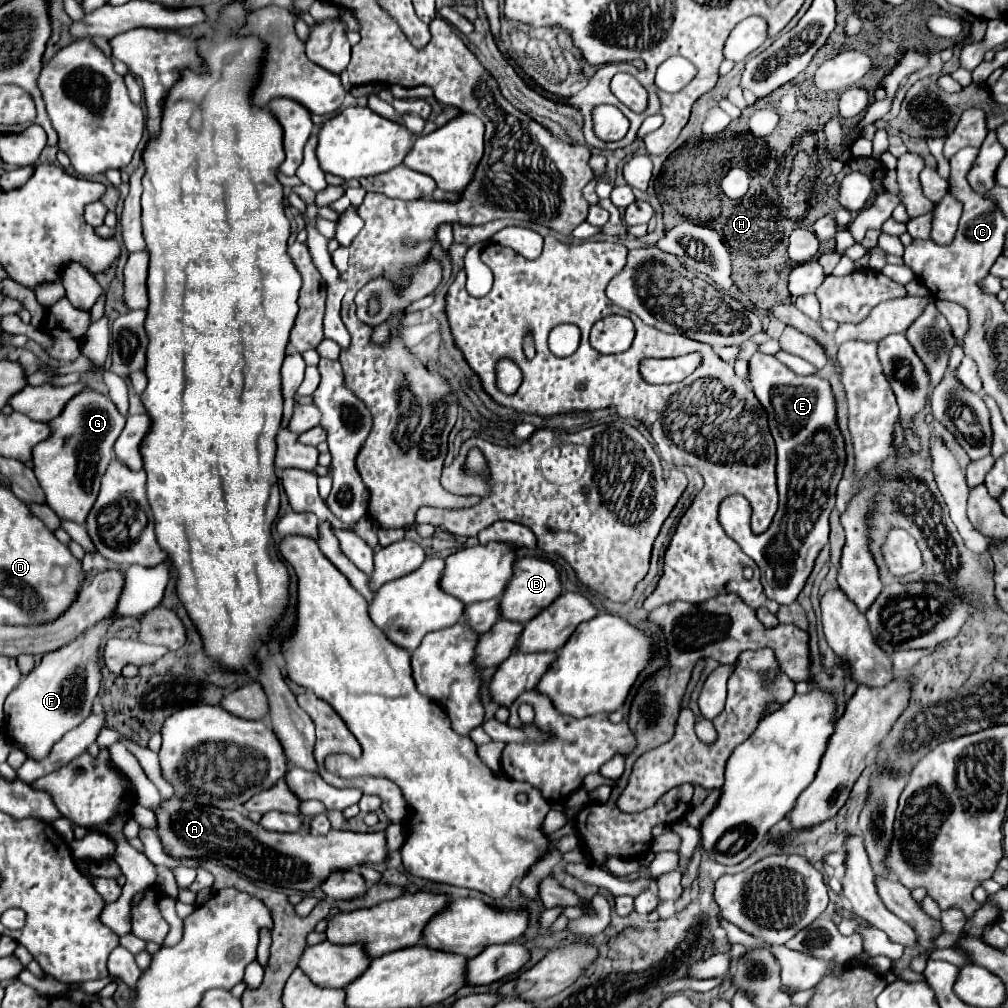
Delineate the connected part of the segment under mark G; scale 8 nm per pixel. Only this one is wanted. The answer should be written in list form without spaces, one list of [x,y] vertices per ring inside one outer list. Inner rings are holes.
[[[82,389],[66,407],[58,419],[48,421],[52,431],[50,439],[44,439],[32,451],[32,463],[36,479],[46,495],[46,503],[56,511],[58,517],[84,523],[88,511],[92,509],[102,475],[114,459],[114,443],[124,429],[126,417],[116,409],[116,405],[96,389]]]

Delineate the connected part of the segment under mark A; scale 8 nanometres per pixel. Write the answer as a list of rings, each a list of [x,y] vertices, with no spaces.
[[[186,799],[164,801],[156,811],[156,817],[158,837],[164,845],[164,853],[170,857],[212,857],[226,867],[244,873],[252,881],[264,881],[304,893],[320,887],[334,871],[358,871],[362,865],[386,861],[390,853],[384,831],[354,833],[330,829],[328,835],[312,835],[308,831],[272,833],[250,821],[240,811],[222,811]]]

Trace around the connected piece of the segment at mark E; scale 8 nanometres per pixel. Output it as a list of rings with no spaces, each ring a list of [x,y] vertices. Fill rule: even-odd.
[[[754,353],[750,359],[750,385],[758,401],[768,413],[770,433],[776,441],[776,455],[778,455],[776,477],[778,477],[780,509],[770,529],[764,535],[756,537],[756,535],[750,535],[748,509],[744,509],[742,497],[730,495],[720,503],[720,523],[726,535],[732,535],[732,539],[742,547],[742,551],[748,557],[752,557],[760,567],[761,583],[766,596],[779,604],[790,605],[792,601],[796,601],[808,575],[812,573],[814,559],[818,557],[820,549],[828,543],[828,533],[830,533],[828,517],[836,505],[836,487],[842,479],[844,465],[846,465],[846,445],[844,445],[844,437],[836,419],[836,399],[826,379],[818,375],[800,377],[792,369],[788,369],[784,363],[780,363],[774,355]]]

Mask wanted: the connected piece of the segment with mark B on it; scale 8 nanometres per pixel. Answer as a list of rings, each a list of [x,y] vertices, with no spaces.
[[[522,557],[520,561],[514,563],[514,575],[506,585],[506,591],[502,593],[500,615],[502,619],[512,619],[514,623],[526,623],[528,619],[536,617],[544,607],[548,607],[560,593],[562,589],[560,589],[558,571],[554,569],[552,563],[536,557]]]

